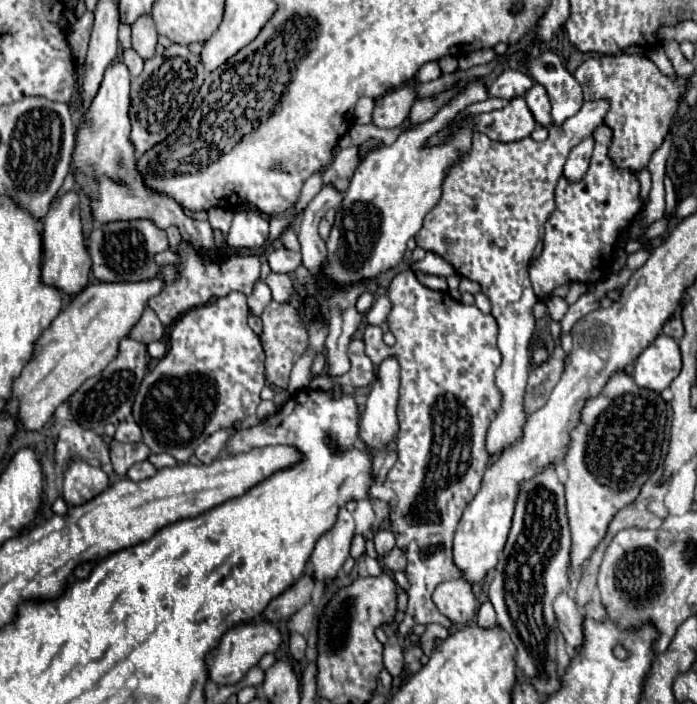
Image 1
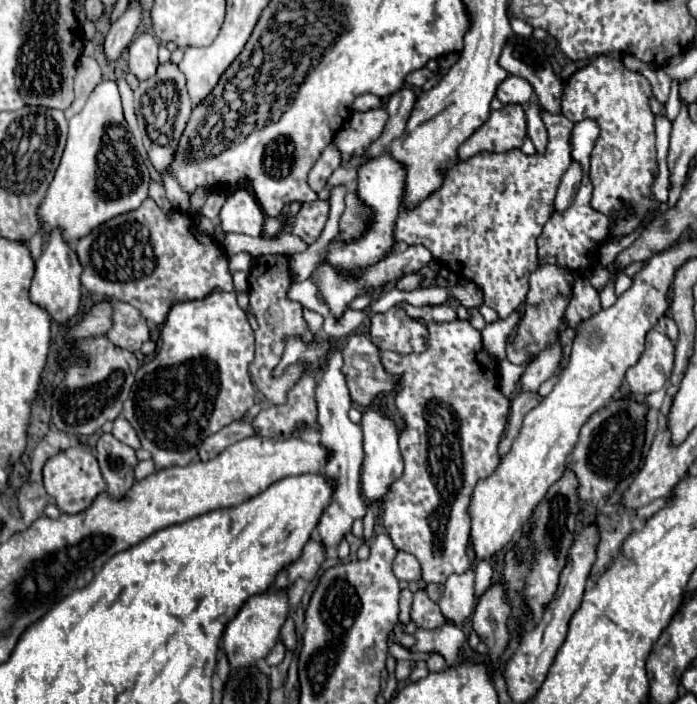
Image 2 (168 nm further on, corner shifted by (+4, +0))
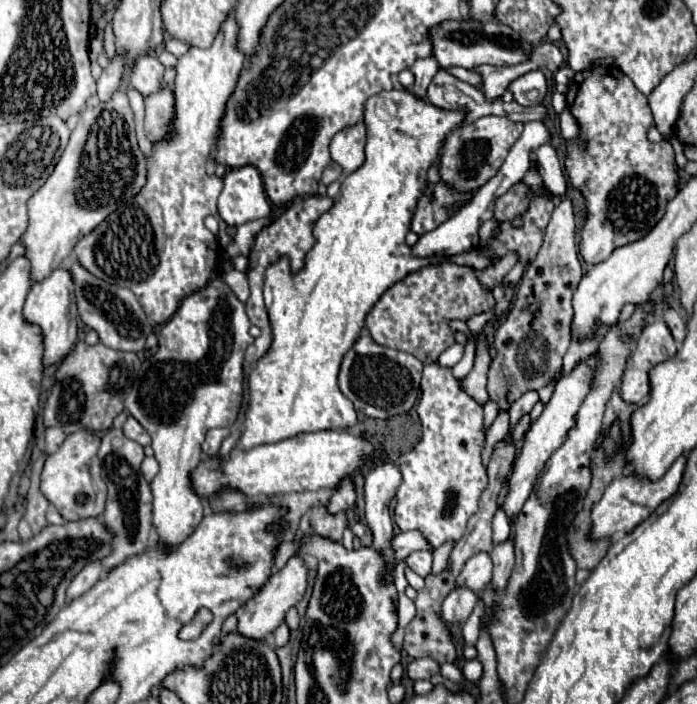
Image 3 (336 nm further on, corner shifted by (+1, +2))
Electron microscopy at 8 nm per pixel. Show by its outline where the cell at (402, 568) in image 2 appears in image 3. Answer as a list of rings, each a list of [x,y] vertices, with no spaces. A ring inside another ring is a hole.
[[[417,550],[405,558],[405,564],[419,576],[431,574],[431,552],[429,550]]]

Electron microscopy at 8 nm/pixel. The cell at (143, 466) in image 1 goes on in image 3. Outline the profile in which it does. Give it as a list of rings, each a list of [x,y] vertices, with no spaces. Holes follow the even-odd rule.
[[[145,458],[143,464],[141,464],[141,472],[145,474],[145,480],[151,482],[155,476],[157,476],[157,470],[159,470],[159,464],[155,458]]]

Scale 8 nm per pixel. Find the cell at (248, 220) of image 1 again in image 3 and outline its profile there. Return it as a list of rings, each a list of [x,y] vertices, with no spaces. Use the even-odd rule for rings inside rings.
[[[243,166],[225,174],[225,186],[219,196],[217,210],[229,226],[269,218],[271,204],[265,196],[257,168]]]

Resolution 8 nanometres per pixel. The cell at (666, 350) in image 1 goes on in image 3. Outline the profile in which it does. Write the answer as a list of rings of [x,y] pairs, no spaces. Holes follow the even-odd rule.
[[[655,320],[645,326],[637,338],[629,366],[625,368],[621,398],[625,402],[639,404],[641,398],[649,394],[649,370],[661,362],[667,362],[673,354],[677,354],[677,350],[667,324]]]

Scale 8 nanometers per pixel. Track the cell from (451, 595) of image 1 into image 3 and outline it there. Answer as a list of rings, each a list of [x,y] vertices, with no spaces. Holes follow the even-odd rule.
[[[481,552],[475,554],[473,558],[469,558],[461,570],[461,574],[455,580],[455,586],[465,586],[469,590],[473,590],[475,594],[479,594],[489,582],[491,582],[491,558],[489,554]]]

